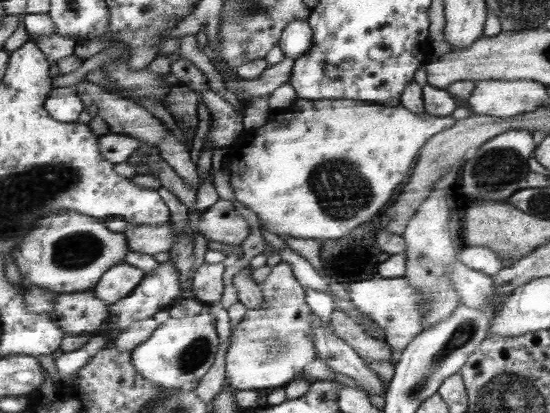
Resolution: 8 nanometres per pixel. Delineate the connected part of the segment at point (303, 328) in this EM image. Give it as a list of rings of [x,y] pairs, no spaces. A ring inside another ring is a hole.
[[[279,262],[271,268],[271,272],[259,284],[264,303],[255,309],[247,309],[240,322],[231,331],[231,340],[224,346],[225,380],[236,390],[256,390],[283,388],[300,376],[303,369],[315,359],[317,350],[311,336],[309,306],[306,304],[304,290],[291,274],[288,262]]]

